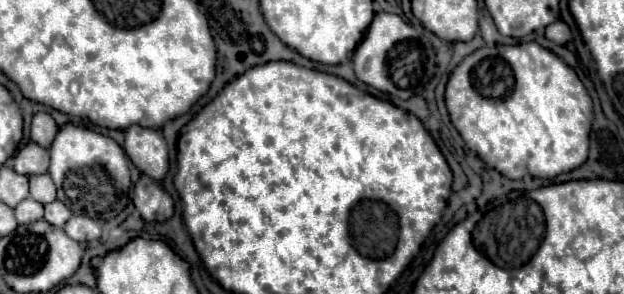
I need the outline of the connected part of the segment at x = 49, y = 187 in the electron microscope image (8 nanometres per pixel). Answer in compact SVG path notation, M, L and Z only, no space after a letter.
M41 174L41 176L31 176L29 178L31 184L31 198L41 202L41 204L49 204L57 200L57 192L55 192L55 184L51 182L49 174Z

